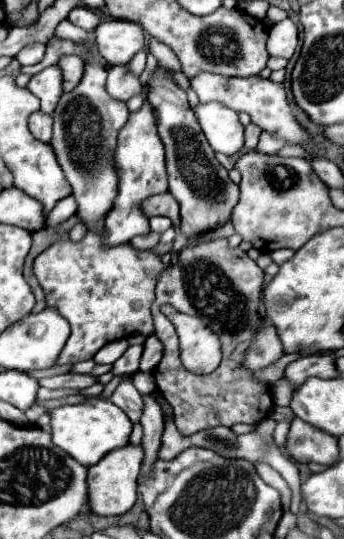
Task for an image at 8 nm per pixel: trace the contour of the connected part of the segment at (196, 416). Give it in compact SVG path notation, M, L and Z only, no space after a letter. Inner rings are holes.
M226 238L190 242L180 250L178 260L178 264L170 264L158 276L156 300L152 306L156 336L164 344L164 356L154 370L154 376L158 390L174 408L176 427L182 436L192 436L214 426L234 426L238 422L258 424L274 406L272 394L270 388L254 382L252 372L240 368L240 362L254 338L254 332L258 330L258 304L264 284L264 270L260 270L246 252L232 250ZM162 304L172 304L180 312L208 318L212 322L212 330L222 342L222 362L212 374L198 376L182 368L178 335L174 326L170 326L170 320L166 320L160 312Z

